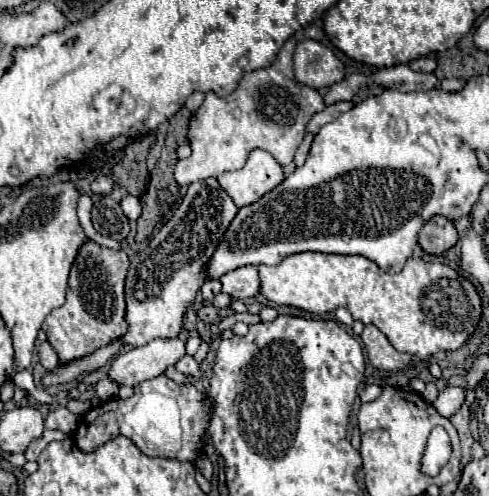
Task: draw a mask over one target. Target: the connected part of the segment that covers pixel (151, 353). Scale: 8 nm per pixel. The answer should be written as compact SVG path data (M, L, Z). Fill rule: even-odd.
M180 338L152 340L140 348L128 348L112 360L108 378L120 386L136 386L164 374L184 352L184 342Z

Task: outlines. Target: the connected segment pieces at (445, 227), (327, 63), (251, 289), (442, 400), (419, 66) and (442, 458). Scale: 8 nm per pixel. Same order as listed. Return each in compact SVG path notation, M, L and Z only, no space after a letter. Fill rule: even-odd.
M434 216L430 218L424 228L420 230L418 242L424 252L428 254L444 254L448 248L452 248L458 240L458 232L454 228L454 222L446 216Z
M306 38L296 46L294 74L300 84L324 90L344 78L344 64L328 46Z
M242 266L236 268L220 278L222 282L222 292L230 294L232 298L252 298L260 292L260 278L258 278L258 268L256 266Z
M446 387L439 392L437 399L432 403L437 412L450 418L460 409L465 399L465 392L460 387Z
M426 56L426 58L412 60L408 66L410 66L410 68L414 68L414 70L418 70L418 72L434 72L434 68L436 68L436 60Z
M434 428L434 432L430 432L428 436L426 450L422 454L422 472L426 472L426 476L436 476L448 462L450 452L450 436L444 428Z

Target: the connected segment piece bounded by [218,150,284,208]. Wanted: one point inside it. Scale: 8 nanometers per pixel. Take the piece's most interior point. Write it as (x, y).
(262, 173)

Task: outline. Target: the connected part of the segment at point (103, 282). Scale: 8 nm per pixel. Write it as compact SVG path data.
M86 240L86 244L82 244L70 270L66 302L60 308L52 310L42 326L48 334L48 342L54 346L62 362L80 360L98 348L118 340L128 330L128 324L124 320L126 272L128 256L122 250L110 250L96 244L94 240Z

